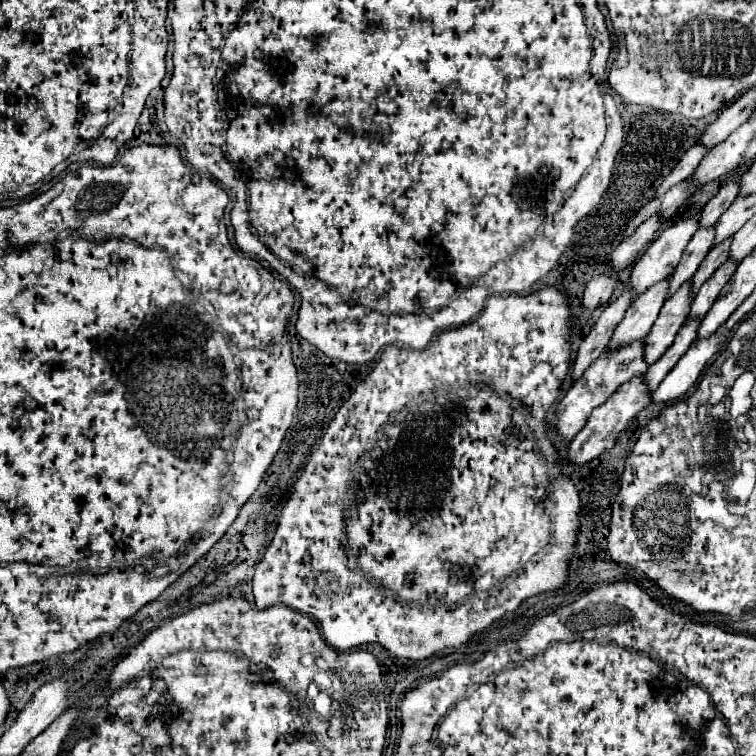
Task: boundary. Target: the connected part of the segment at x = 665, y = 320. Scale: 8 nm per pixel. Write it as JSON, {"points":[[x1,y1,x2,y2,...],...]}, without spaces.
{"points":[[693,278,683,282,681,288,671,298,665,300,659,312,659,318,655,320,651,332,645,336,647,340,645,362,647,364,653,364,663,356,663,352,673,344,679,328,685,324,691,312,691,300,693,300,691,284,693,284]]}

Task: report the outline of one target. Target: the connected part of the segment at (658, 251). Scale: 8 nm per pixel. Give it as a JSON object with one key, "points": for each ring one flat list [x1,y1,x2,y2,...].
{"points":[[699,214,683,218,665,228,657,240,653,240,641,258,635,262,629,286,635,290,633,298,643,294,651,284,667,278,679,264,685,246,693,238,699,226]]}

